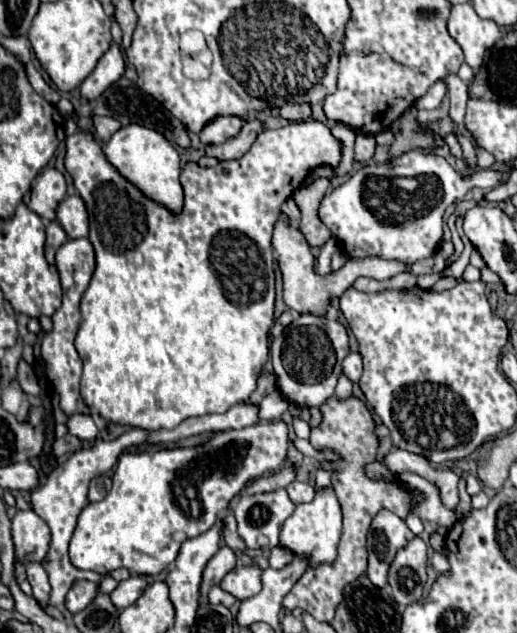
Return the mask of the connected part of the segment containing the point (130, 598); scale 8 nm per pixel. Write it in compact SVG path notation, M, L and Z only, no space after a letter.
M134 574L134 576L118 582L118 586L110 594L110 598L112 598L112 602L116 604L118 610L124 610L128 604L134 604L142 596L142 592L144 592L146 586L148 586L148 582L142 576Z

